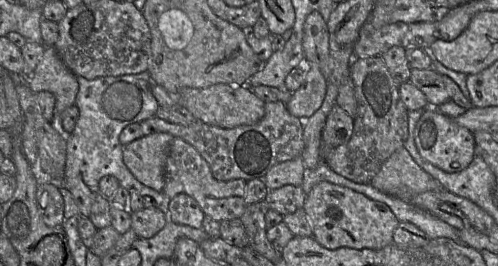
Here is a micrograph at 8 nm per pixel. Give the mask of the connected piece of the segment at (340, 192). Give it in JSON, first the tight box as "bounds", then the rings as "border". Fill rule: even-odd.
{"bounds":[303,181,400,250],"border":[[[327,181],[316,184],[306,195],[303,206],[313,238],[323,247],[379,250],[393,243],[393,233],[400,221],[384,203],[372,200],[350,188]]]}

